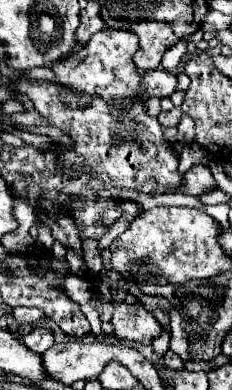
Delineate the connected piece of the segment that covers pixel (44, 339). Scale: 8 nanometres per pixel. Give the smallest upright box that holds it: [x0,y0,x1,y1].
[20,328,54,352]

